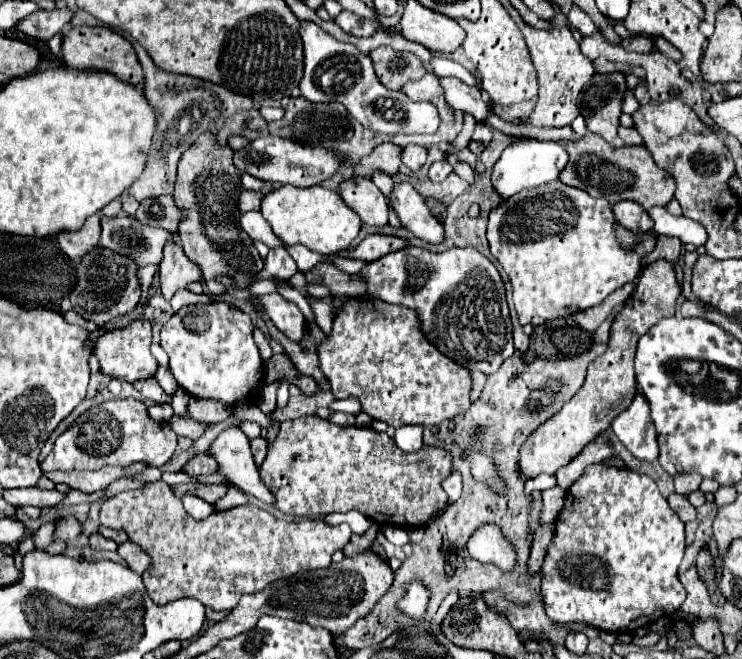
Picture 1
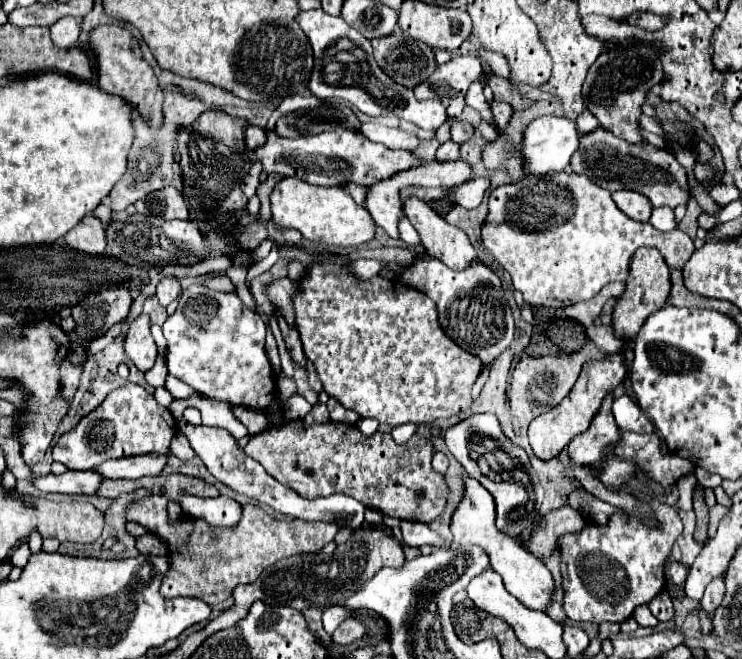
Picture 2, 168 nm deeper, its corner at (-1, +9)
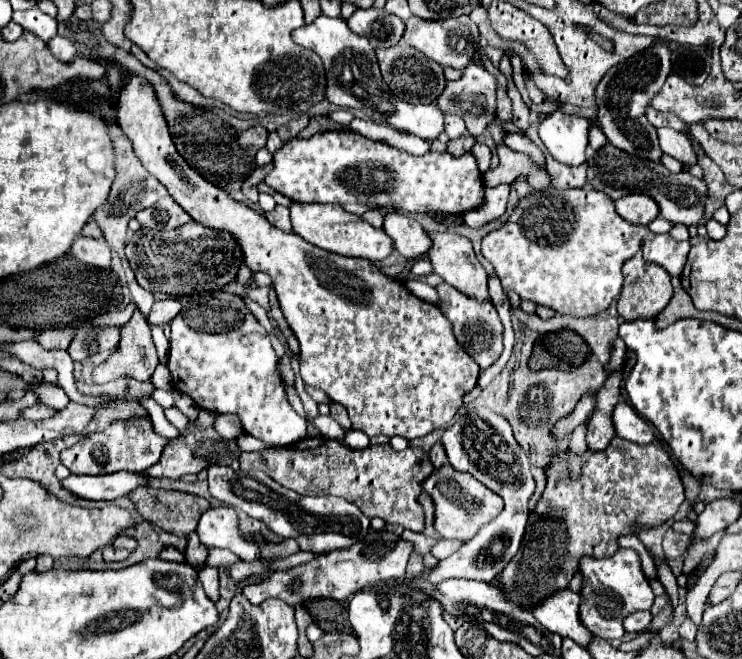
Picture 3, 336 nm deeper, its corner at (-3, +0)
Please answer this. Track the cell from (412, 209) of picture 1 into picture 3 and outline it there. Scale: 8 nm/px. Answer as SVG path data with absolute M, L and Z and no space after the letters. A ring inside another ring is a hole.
M430 234L432 236L432 252L428 254L432 266L434 266L434 272L438 276L442 276L444 282L448 282L450 286L454 286L456 290L460 290L462 294L470 296L470 298L476 298L480 302L490 302L490 294L488 294L488 274L486 270L482 268L482 264L478 262L474 250L472 250L472 242L464 236L458 236L458 234Z

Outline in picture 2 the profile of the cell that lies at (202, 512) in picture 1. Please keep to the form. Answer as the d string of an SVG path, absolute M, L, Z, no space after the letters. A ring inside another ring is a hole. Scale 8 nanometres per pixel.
M182 495L178 503L184 515L204 519L210 525L234 525L240 519L240 505L232 497L220 495L216 499L202 499L194 495Z

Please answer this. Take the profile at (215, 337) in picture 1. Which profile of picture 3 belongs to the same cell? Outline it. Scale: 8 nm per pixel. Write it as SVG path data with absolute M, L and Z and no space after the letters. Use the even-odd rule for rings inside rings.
M216 292L210 302L200 306L184 306L170 322L170 354L168 370L172 374L174 390L188 394L198 408L212 414L236 414L246 434L260 438L270 446L292 446L306 438L306 420L300 418L286 398L286 386L278 372L278 356L272 348L268 332L256 320L246 302L228 292Z

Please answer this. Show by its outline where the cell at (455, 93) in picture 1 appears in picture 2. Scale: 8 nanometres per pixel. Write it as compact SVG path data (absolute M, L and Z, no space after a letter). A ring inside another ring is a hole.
M490 101L488 105L490 105L492 119L494 119L496 127L502 131L502 129L508 125L508 121L510 121L510 115L512 115L512 111L514 111L514 109L512 109L508 103L500 103L500 101Z

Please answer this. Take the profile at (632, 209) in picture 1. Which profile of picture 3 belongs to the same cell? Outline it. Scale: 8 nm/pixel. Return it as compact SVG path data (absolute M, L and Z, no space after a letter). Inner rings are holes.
M628 194L616 200L616 212L632 224L650 224L660 214L660 208L650 196Z

